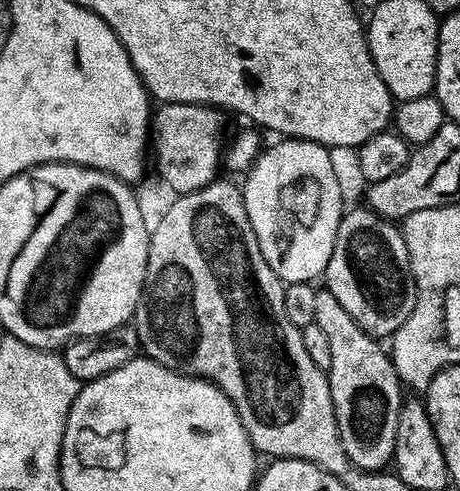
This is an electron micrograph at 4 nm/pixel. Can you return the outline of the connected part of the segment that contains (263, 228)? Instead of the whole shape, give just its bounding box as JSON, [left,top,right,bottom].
[241,138,345,285]

